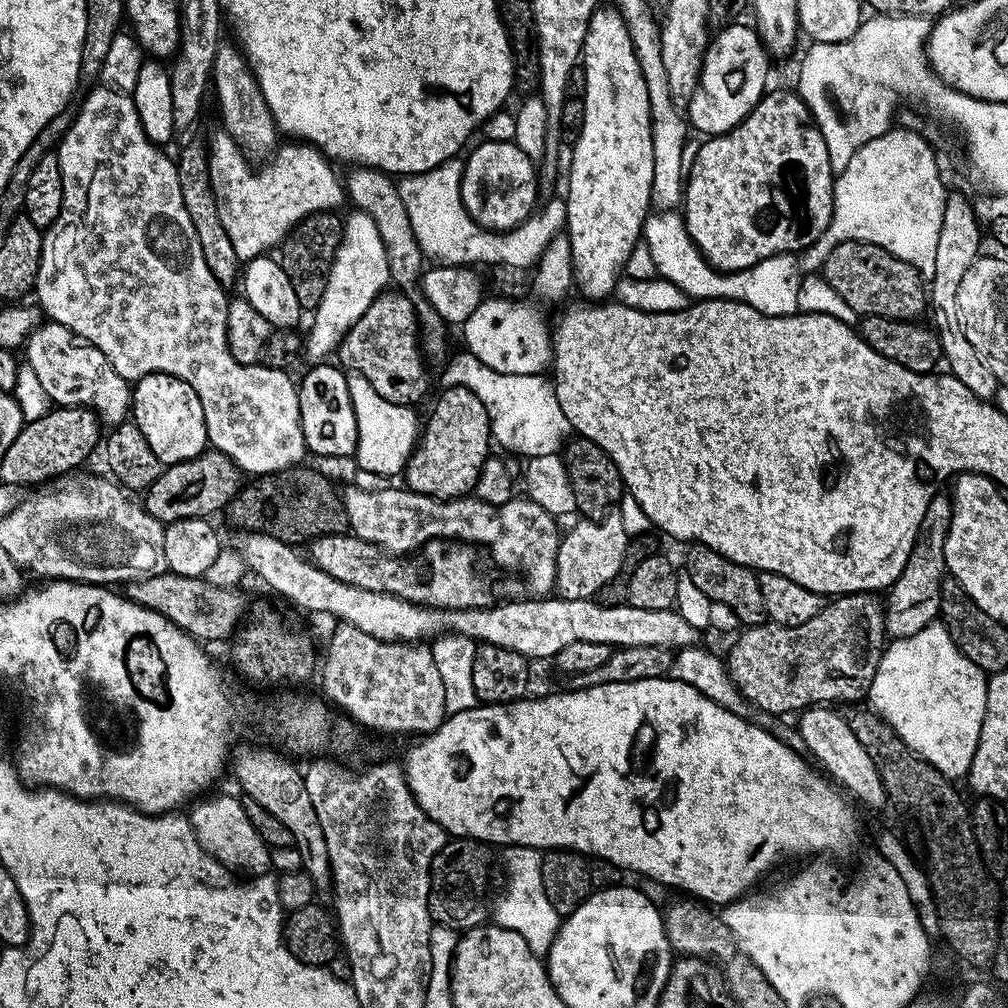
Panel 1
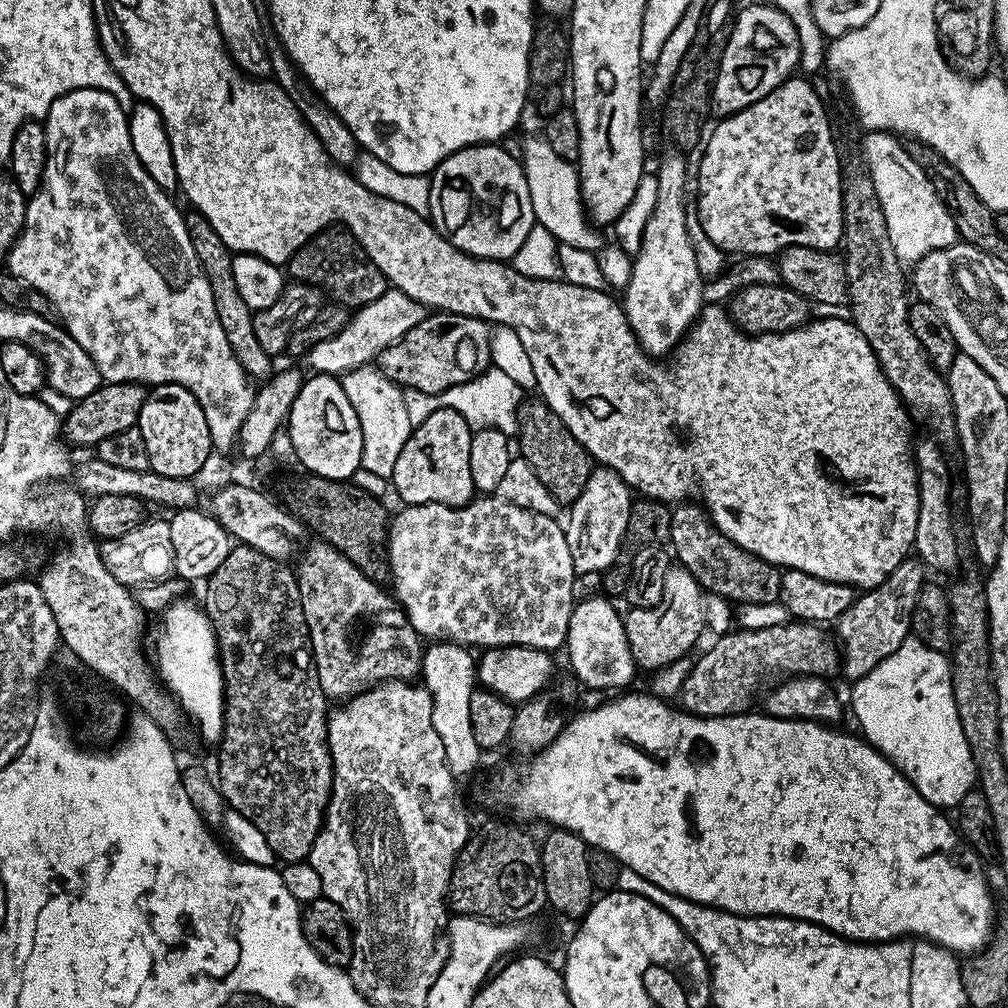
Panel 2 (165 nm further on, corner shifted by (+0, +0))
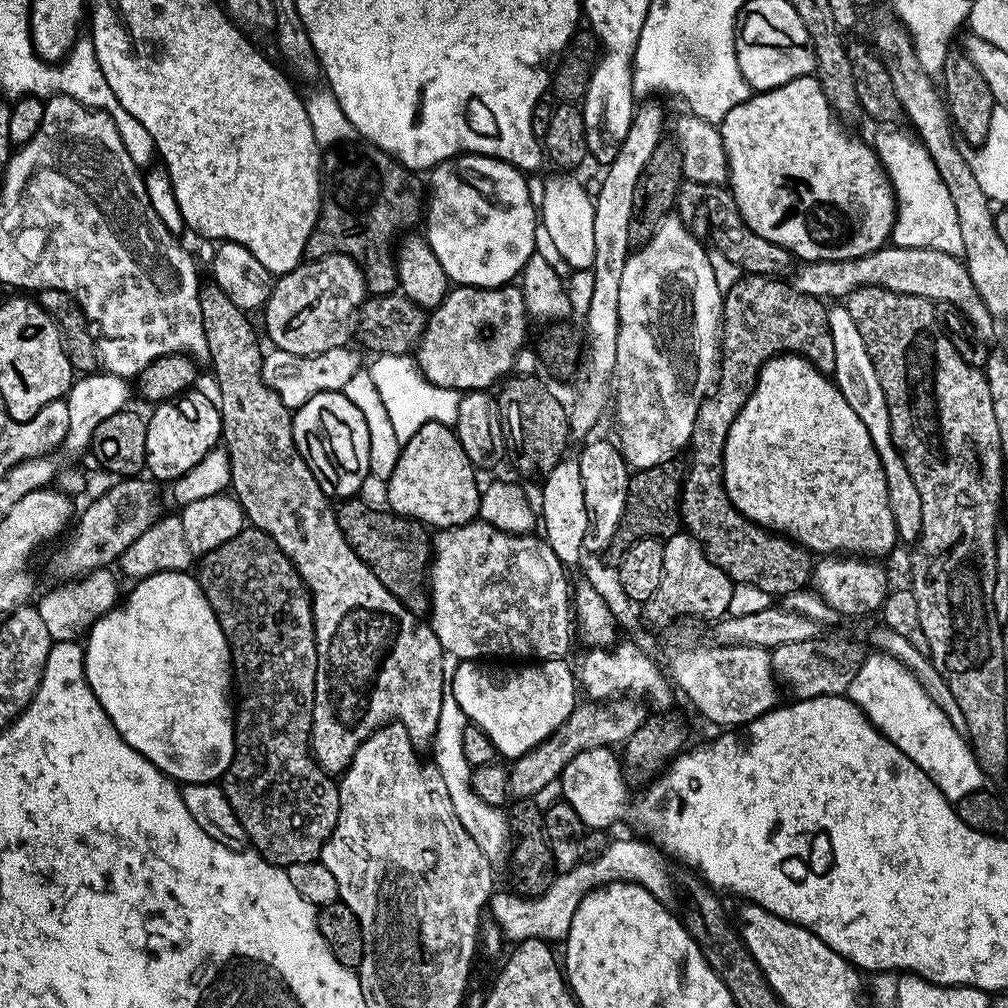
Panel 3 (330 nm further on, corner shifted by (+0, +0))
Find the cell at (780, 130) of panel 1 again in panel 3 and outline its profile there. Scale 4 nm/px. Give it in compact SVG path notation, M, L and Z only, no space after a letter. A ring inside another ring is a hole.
M815 75L799 76L782 86L772 88L769 92L756 92L749 95L734 110L724 115L718 124L722 134L722 142L728 159L727 187L732 194L732 203L738 206L738 210L744 219L744 225L754 234L762 234L762 238L770 238L778 246L782 246L797 261L807 262L810 260L849 260L850 258L862 258L871 252L877 252L879 248L889 243L892 227L896 221L896 193L892 190L892 182L884 173L884 165L876 156L876 149L871 143L868 144L858 137L848 137L843 132L845 129L838 123L832 107L826 102L826 94L822 94L822 86Z

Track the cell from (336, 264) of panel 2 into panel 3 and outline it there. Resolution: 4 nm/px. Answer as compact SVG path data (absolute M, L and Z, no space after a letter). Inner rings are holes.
M345 142L335 148L327 149L327 151L323 153L320 166L320 213L316 219L314 230L310 234L310 238L304 247L305 257L307 257L308 260L317 260L318 258L329 256L330 254L342 254L343 256L348 256L362 270L364 281L366 282L366 286L371 295L378 296L395 293L400 287L400 279L398 278L398 270L396 269L398 252L394 245L397 243L398 237L401 235L400 228L410 227L419 216L421 219L422 209L426 204L425 185L423 188L423 186L420 185L419 178L416 176L419 175L417 175L413 169L407 168L405 164L401 164L396 157L390 155L388 152L383 152L380 148L375 148L375 146L367 142Z

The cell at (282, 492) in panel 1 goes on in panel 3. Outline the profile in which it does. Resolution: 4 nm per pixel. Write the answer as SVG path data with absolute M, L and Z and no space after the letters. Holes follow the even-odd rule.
M348 498L336 508L338 526L346 542L376 575L378 582L417 616L423 617L430 608L426 577L430 572L430 532L419 520L409 520L391 510L372 508L359 498Z

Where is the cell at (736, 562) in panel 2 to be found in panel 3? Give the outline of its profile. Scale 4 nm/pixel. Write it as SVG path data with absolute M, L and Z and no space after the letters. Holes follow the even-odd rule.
M744 274L738 282L734 282L734 286L730 286L728 292L723 293L723 297L724 311L718 375L714 381L714 387L698 406L698 414L694 418L692 438L686 449L688 460L686 459L684 485L680 491L680 518L688 535L693 536L704 548L706 558L710 558L710 562L714 562L718 570L728 575L733 584L758 586L758 590L766 590L766 594L780 598L780 596L788 596L791 592L800 592L803 588L809 587L814 563L813 553L797 544L795 540L789 540L786 536L760 527L732 505L724 485L724 451L730 434L730 426L734 426L734 418L738 418L742 406L746 406L756 385L758 374L766 361L781 354L795 354L805 356L822 373L835 373L834 338L830 338L828 308L825 301L796 291L791 283L783 279Z

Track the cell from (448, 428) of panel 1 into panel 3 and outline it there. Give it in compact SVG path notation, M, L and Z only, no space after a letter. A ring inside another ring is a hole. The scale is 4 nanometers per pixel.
M426 422L401 447L398 462L387 481L387 507L398 516L419 520L436 530L470 524L477 519L482 491L481 485L476 485L476 476L477 469L466 458L466 450L462 450L455 431L442 422Z

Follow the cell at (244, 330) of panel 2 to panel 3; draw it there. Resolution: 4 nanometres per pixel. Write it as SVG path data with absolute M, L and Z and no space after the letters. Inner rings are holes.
M214 282L201 283L200 305L202 306L202 326L208 343L208 360L210 365L212 364L213 374L216 375L216 388L220 391L220 400L218 399L220 434L223 447L227 449L229 456L231 495L235 496L236 501L242 506L247 523L251 527L262 529L270 538L274 538L276 545L284 551L286 558L290 558L290 562L296 568L296 573L304 579L304 584L312 594L312 621L316 631L318 666L316 667L316 689L314 690L314 706L312 707L312 743L310 747L316 765L329 774L343 773L349 762L352 761L352 756L358 750L358 746L366 738L370 738L370 734L374 734L385 724L393 722L406 726L406 730L414 742L431 741L438 726L438 714L442 714L442 698L446 691L446 668L444 672L446 653L444 647L438 642L431 623L421 622L413 612L406 610L406 606L402 602L398 602L398 598L394 598L394 594L390 594L390 590L386 590L386 586L382 586L382 582L378 582L376 575L364 565L362 558L358 558L358 554L354 554L354 550L346 542L346 538L338 526L333 501L322 490L322 486L318 486L318 478L314 478L310 466L306 466L306 462L294 442L294 434L292 433L293 409L287 408L282 402L282 398L278 398L278 394L274 394L274 390L270 390L270 386L266 386L266 382L262 378L262 370L260 369L262 351L260 352L260 344L256 341L256 334L248 322L249 313L245 309L234 306L234 302L230 302L230 298L226 298L224 291Z

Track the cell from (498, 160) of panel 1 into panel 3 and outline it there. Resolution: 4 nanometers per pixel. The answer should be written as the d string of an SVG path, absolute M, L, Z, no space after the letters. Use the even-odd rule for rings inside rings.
M461 154L451 160L445 160L442 164L437 164L435 168L431 169L430 176L432 176L432 188L430 184L430 191L426 196L426 220L428 216L426 239L430 250L434 250L434 258L438 258L438 262L442 262L442 270L448 275L449 281L453 285L465 288L500 288L504 284L513 283L521 275L527 260L531 258L536 250L534 230L538 223L538 210L530 202L525 173L518 168L513 168L511 164L504 160L494 159L493 156Z

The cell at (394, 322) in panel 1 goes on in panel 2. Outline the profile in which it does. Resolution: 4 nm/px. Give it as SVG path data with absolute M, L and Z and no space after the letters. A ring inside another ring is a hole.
M433 311L414 330L385 348L378 357L378 367L405 390L434 395L466 383L486 371L491 363L493 329L487 320L453 312Z

